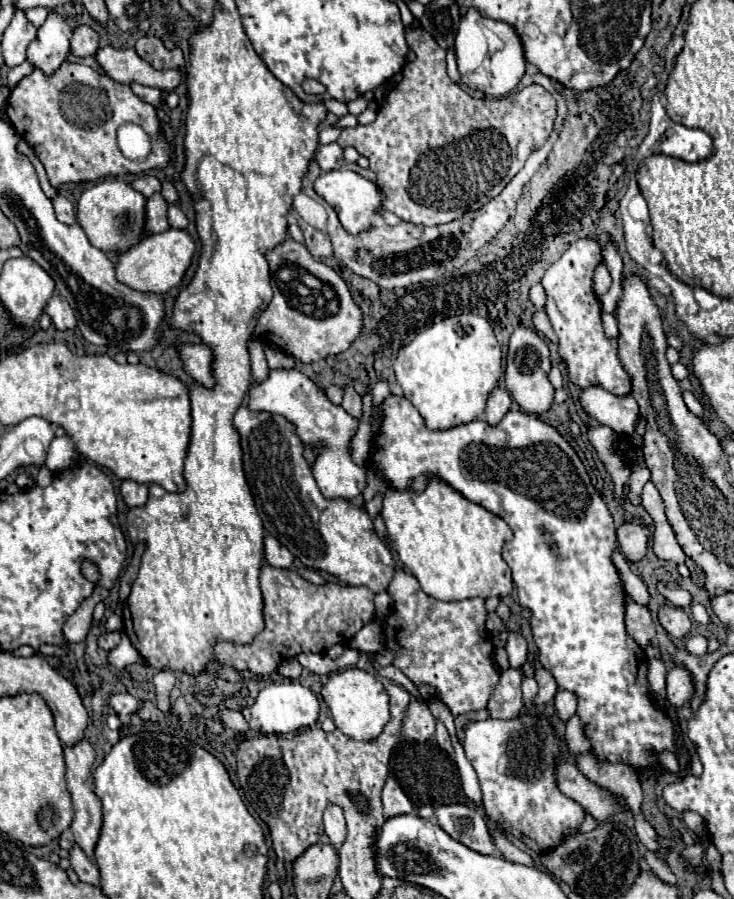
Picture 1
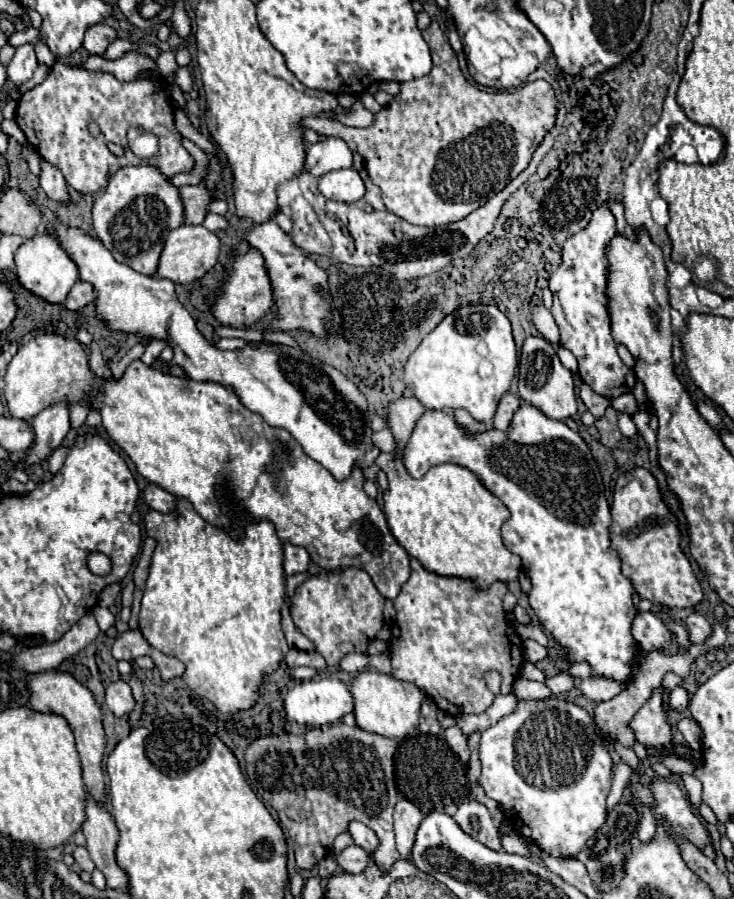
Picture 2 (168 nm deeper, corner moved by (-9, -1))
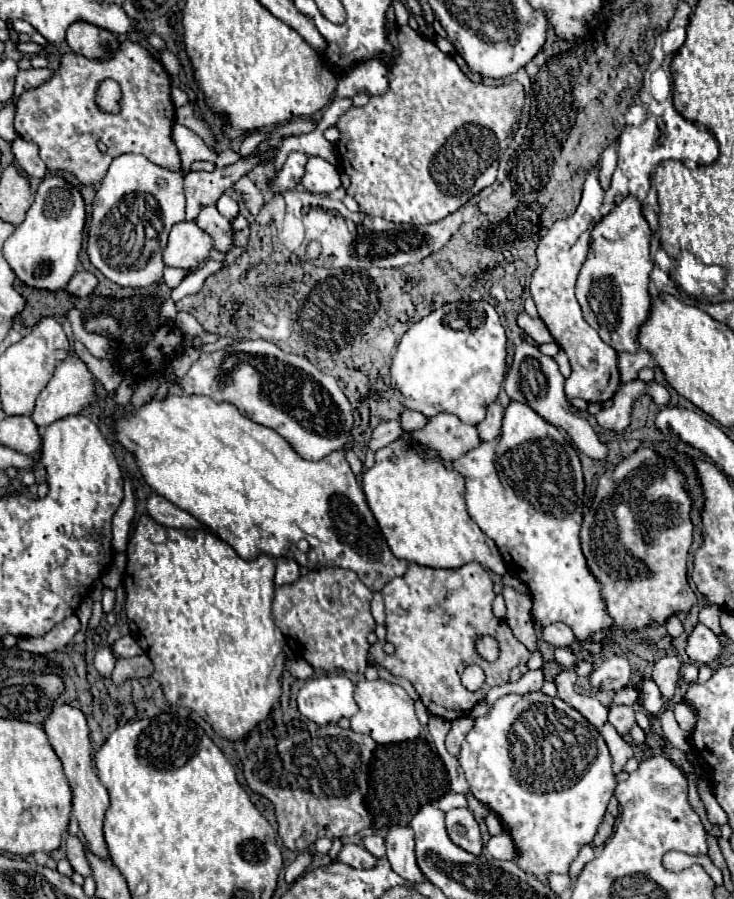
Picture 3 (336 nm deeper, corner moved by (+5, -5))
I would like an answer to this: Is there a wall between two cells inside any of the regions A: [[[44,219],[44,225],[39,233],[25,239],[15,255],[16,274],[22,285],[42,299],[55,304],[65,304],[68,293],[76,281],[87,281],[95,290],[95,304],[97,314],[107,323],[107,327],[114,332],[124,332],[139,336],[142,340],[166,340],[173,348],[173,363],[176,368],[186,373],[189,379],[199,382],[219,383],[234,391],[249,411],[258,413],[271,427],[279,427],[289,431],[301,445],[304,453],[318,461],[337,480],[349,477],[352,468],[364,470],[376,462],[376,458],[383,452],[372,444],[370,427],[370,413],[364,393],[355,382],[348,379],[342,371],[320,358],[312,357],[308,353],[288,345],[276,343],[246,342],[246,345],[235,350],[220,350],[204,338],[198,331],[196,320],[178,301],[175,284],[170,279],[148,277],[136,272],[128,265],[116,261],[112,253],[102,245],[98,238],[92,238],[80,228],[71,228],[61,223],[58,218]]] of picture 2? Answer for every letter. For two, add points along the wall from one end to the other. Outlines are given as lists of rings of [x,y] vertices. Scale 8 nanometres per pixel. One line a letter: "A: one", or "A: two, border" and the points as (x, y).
A: two, border (43, 227), (51, 229), (58, 237), (77, 266), (79, 279)

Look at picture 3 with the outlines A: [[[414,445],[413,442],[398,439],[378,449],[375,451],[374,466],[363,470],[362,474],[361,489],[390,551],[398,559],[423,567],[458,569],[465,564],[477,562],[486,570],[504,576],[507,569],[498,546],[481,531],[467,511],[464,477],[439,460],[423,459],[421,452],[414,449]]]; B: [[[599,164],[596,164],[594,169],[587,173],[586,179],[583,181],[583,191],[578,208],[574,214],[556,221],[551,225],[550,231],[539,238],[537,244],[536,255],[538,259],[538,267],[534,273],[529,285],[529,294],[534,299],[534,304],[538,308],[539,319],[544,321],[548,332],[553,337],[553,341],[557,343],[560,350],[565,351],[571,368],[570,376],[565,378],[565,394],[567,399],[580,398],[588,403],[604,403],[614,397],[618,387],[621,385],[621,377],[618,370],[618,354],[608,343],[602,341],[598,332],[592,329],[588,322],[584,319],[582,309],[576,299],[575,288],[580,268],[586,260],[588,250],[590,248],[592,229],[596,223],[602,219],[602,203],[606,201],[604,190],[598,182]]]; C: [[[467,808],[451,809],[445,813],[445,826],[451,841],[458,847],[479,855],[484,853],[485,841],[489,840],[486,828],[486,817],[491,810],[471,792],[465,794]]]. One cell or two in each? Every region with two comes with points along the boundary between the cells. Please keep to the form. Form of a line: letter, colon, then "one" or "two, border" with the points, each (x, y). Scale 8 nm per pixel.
A: one
B: one
C: two, border (467, 807), (475, 818), (484, 841)

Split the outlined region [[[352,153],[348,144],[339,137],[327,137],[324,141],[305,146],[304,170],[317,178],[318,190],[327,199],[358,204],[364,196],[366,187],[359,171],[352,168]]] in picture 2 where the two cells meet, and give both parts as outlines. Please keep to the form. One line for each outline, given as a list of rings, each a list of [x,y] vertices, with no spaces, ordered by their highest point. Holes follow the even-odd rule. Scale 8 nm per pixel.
[[[327,137],[324,141],[305,146],[304,170],[319,178],[328,171],[348,169],[353,165],[352,153],[343,139]]]
[[[352,167],[328,171],[317,178],[318,190],[327,199],[358,204],[366,192],[364,181],[358,172]]]

